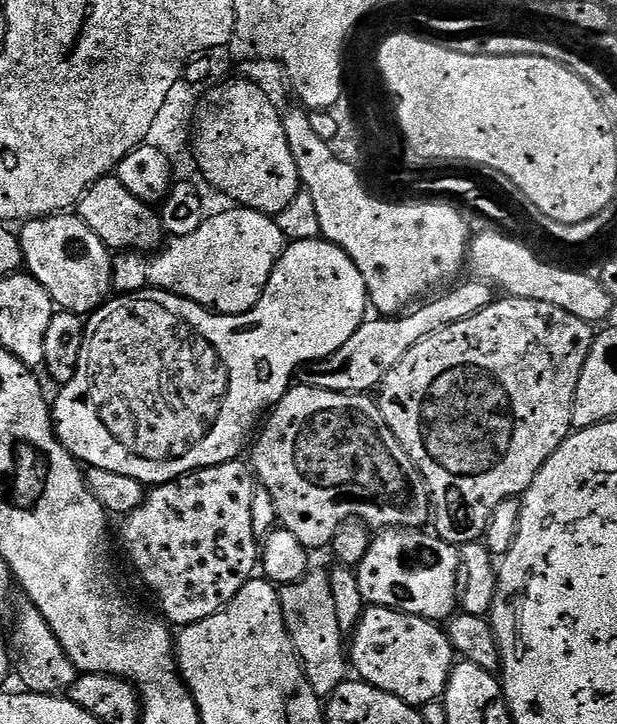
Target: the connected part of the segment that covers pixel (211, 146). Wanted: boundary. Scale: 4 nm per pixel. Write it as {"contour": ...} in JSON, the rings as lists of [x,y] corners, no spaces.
{"contour":[[[240,78],[240,80],[232,80],[229,84],[226,82],[217,83],[215,86],[209,87],[208,92],[204,96],[204,101],[198,104],[198,111],[195,113],[194,121],[194,151],[197,158],[197,166],[199,168],[199,175],[205,181],[213,184],[218,190],[222,190],[224,194],[230,195],[236,200],[237,205],[242,208],[249,208],[250,210],[258,210],[265,212],[270,217],[277,217],[280,212],[286,210],[288,206],[295,200],[295,196],[302,191],[300,183],[300,171],[294,162],[294,154],[290,150],[290,142],[286,138],[286,130],[284,129],[284,118],[282,112],[275,108],[274,104],[270,102],[269,98],[262,92],[257,83],[253,83],[247,78]]]}

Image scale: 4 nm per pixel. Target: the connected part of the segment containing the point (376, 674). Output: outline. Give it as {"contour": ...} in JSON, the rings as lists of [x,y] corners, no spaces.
{"contour":[[[375,606],[369,607],[367,611],[361,618],[356,633],[350,636],[350,664],[355,675],[365,684],[372,684],[386,694],[394,694],[394,698],[413,706],[423,706],[432,700],[440,700],[448,688],[448,679],[454,667],[454,649],[448,640],[447,631],[439,623],[405,612]]]}

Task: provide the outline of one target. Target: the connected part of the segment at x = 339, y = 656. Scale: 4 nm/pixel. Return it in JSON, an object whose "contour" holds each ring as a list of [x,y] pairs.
{"contour":[[[310,570],[298,582],[283,585],[280,601],[284,625],[314,694],[321,698],[332,696],[349,675],[350,664],[346,659],[346,636],[340,633],[340,612],[336,609],[338,596],[331,590],[329,573]]]}

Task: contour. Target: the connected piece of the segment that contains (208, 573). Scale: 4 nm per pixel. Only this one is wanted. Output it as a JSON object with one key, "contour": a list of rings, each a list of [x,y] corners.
{"contour":[[[237,458],[219,464],[218,466],[210,466],[209,468],[200,468],[196,472],[191,472],[185,476],[180,476],[176,480],[171,480],[169,484],[157,484],[145,495],[143,503],[136,510],[126,516],[124,524],[124,548],[128,551],[128,556],[132,559],[132,564],[136,567],[138,575],[144,579],[144,584],[150,591],[156,595],[156,600],[160,603],[159,611],[162,613],[163,619],[172,626],[187,626],[189,624],[197,624],[206,618],[210,618],[210,614],[214,614],[218,610],[222,610],[230,602],[230,598],[234,598],[234,594],[238,594],[238,590],[242,590],[242,586],[246,586],[248,580],[253,579],[255,570],[258,568],[258,561],[262,556],[262,548],[258,543],[258,538],[254,534],[254,518],[252,517],[252,503],[254,502],[254,490],[257,481],[254,479],[254,472],[247,463],[243,464],[243,459]]]}

